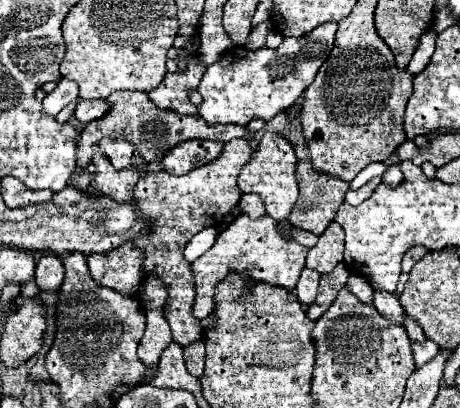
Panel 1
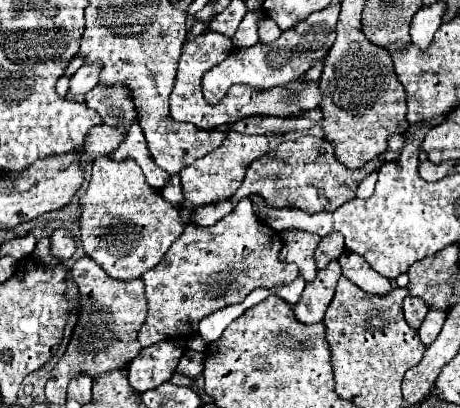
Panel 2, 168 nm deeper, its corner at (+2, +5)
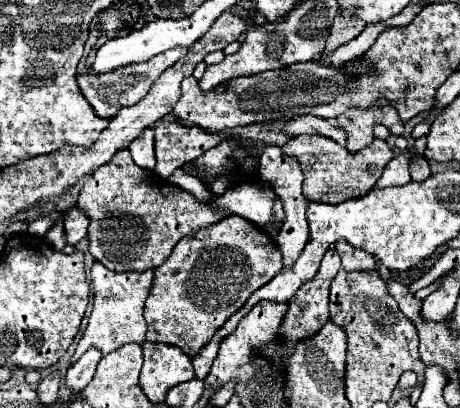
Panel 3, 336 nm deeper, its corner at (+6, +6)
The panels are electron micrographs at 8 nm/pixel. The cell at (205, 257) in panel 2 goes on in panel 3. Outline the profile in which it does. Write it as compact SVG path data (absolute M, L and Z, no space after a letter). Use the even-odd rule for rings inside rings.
M237 214L223 218L217 226L207 226L205 230L197 230L197 234L189 234L189 238L181 238L181 242L173 248L173 254L153 270L153 286L145 302L145 320L149 324L147 342L177 346L193 358L211 340L215 330L221 328L221 322L245 304L249 298L247 288L255 292L279 274L281 268L281 252L277 250L271 234Z

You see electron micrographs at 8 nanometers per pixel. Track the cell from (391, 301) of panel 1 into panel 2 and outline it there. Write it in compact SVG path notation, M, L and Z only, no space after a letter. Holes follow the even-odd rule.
M345 251L341 257L339 257L339 263L341 263L341 269L343 269L343 275L353 281L357 287L365 289L367 293L375 293L375 295L383 295L385 291L391 289L391 281L383 275L379 275L377 271L373 271L369 267L369 263L353 253L353 251Z

